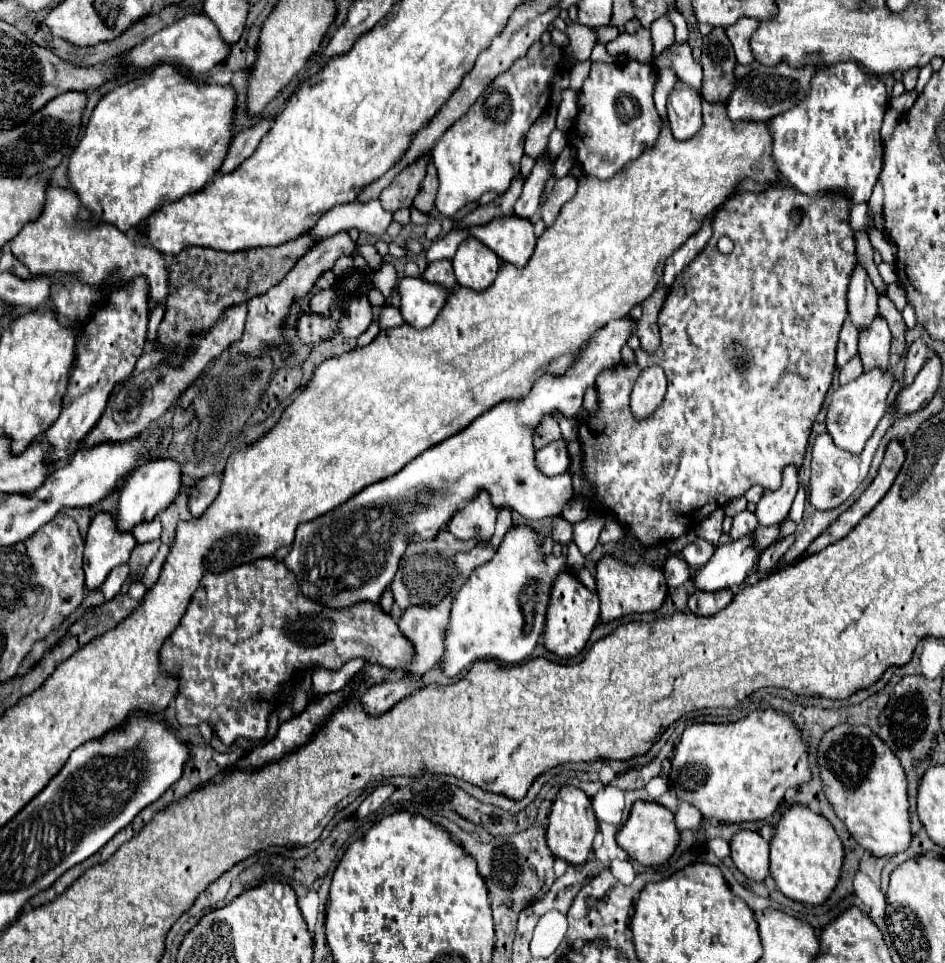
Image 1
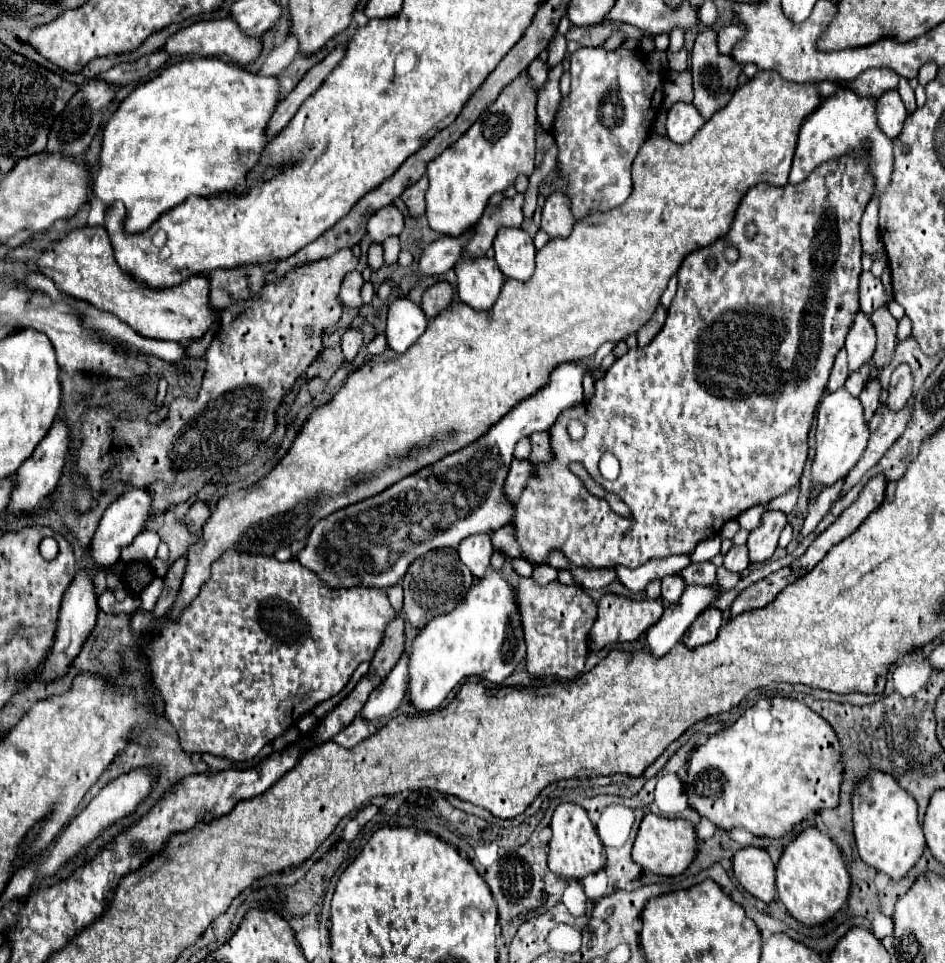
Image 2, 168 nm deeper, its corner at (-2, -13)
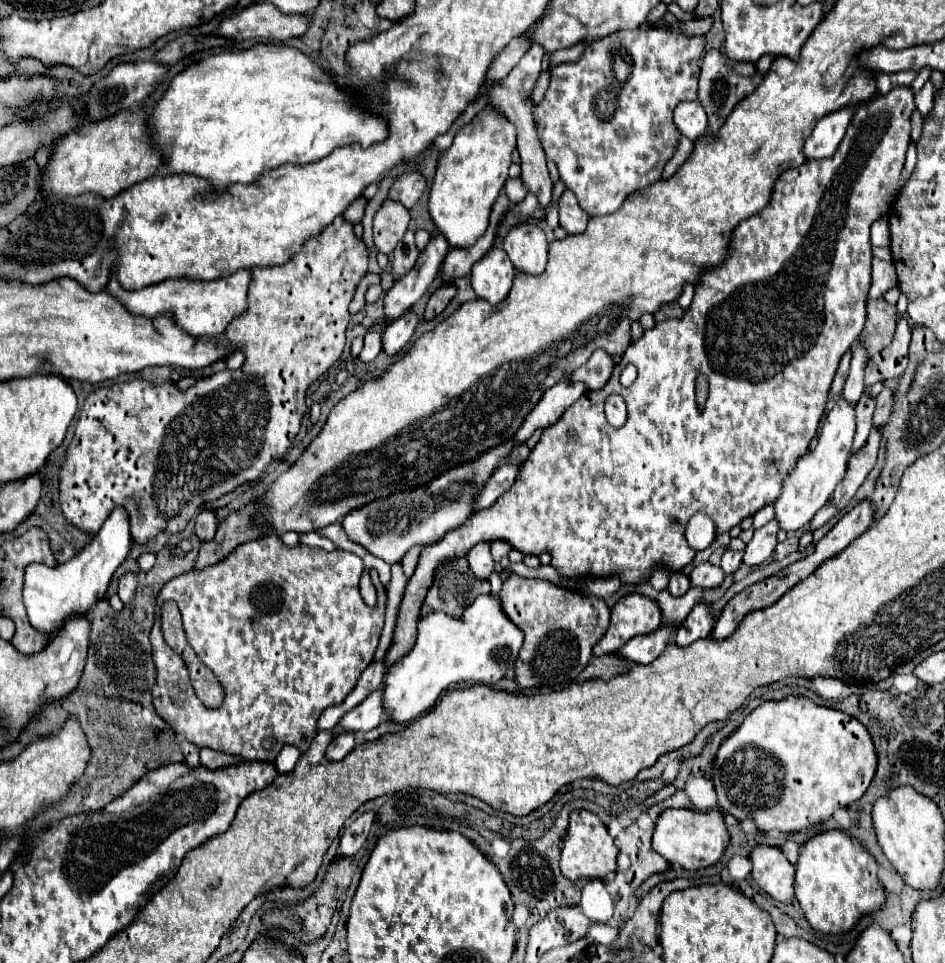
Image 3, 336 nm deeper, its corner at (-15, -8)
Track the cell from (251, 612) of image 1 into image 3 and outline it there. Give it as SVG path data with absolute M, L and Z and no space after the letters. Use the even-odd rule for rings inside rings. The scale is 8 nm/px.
M267 534L259 540L237 546L227 558L219 560L207 570L191 570L171 578L157 596L155 624L151 630L153 660L157 680L151 690L157 714L185 740L197 748L211 748L217 752L241 756L241 760L273 762L283 746L295 746L301 752L317 734L317 720L325 708L341 706L345 696L355 688L361 672L373 662L375 648L381 638L385 620L385 586L375 570L369 570L371 582L377 590L377 604L367 606L359 592L359 580L365 564L359 556L345 550L321 550L303 544L287 546L279 536ZM163 600L175 600L181 612L183 628L189 646L199 660L215 674L225 690L225 700L219 708L207 708L197 698L183 658L163 640L161 634L161 606ZM273 734L277 744L273 750L261 746L263 738Z

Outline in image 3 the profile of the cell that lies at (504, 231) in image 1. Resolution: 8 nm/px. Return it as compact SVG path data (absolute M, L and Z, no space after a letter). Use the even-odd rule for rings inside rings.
M521 222L509 228L503 238L503 248L519 272L541 274L545 270L549 244L545 240L545 232L537 224Z

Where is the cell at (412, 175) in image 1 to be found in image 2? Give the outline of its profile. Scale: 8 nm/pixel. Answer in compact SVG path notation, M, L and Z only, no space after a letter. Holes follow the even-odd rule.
M396 205L378 209L368 221L368 235L374 243L382 243L390 235L400 235L404 229L404 215Z

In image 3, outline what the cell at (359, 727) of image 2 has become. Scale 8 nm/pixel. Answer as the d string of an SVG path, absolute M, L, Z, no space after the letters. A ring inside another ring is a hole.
M341 734L341 736L337 736L337 738L329 744L329 748L327 748L327 752L325 752L325 758L327 758L329 762L339 762L339 760L343 760L343 758L353 750L353 740L355 740L353 734Z

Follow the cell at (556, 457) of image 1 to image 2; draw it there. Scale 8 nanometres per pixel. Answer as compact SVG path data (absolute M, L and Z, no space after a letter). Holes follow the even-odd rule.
M514 459L512 465L510 465L510 473L508 473L508 479L506 479L506 499L510 501L518 501L518 497L522 495L522 491L526 489L526 483L530 479L534 479L536 475L536 467L530 459Z

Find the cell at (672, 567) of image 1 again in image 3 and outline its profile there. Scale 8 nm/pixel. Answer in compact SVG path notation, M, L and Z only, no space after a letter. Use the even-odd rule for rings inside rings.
M675 572L675 574L669 576L669 588L667 590L673 596L683 596L689 590L689 586L691 586L691 582L689 582L689 578L683 572Z

